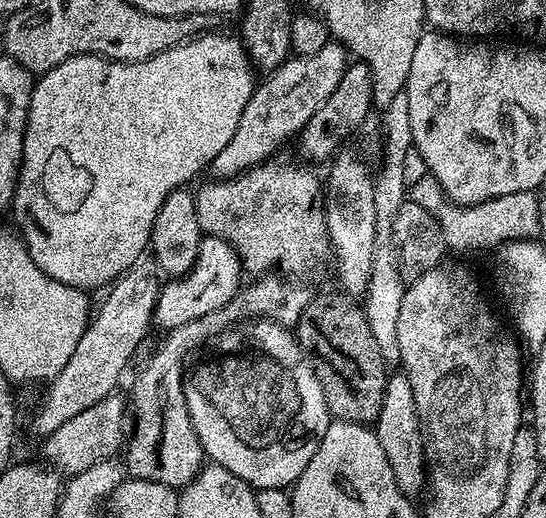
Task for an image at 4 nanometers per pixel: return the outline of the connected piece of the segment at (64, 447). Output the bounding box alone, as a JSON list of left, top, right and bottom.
[41,395,132,475]

